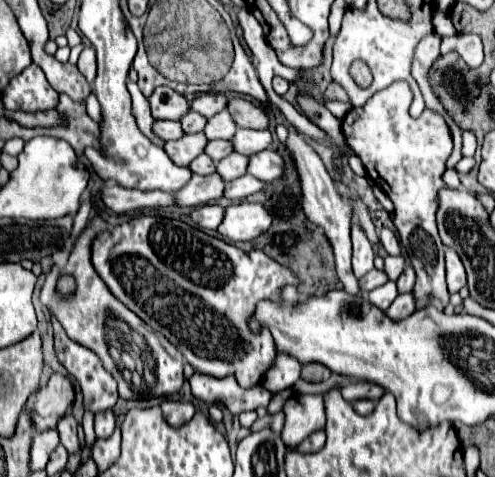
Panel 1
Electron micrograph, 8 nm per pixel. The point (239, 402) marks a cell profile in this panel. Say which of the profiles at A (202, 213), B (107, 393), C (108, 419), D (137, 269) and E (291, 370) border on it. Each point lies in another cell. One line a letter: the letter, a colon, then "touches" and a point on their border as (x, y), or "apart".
A: apart
B: apart
C: apart
D: touches (225, 376)
E: touches (265, 388)

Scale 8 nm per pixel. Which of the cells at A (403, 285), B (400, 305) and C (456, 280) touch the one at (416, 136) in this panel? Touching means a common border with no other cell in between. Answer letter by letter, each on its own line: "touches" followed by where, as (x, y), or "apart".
A: touches (415, 276)
B: touches (415, 299)
C: touches (444, 271)

